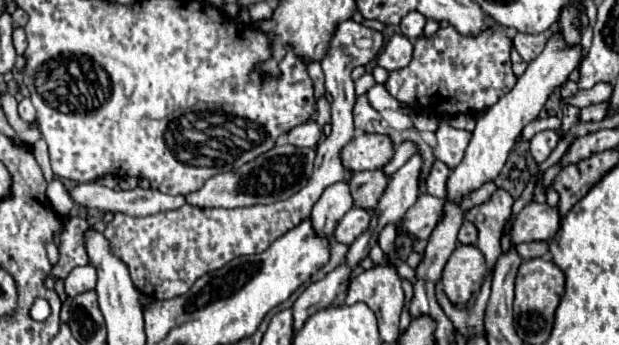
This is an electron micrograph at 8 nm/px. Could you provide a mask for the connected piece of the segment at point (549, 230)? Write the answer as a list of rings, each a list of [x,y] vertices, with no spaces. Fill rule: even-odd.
[[[530,202],[524,206],[524,210],[518,214],[512,226],[512,244],[532,242],[532,240],[552,240],[556,236],[556,230],[560,230],[560,212],[554,206]]]

